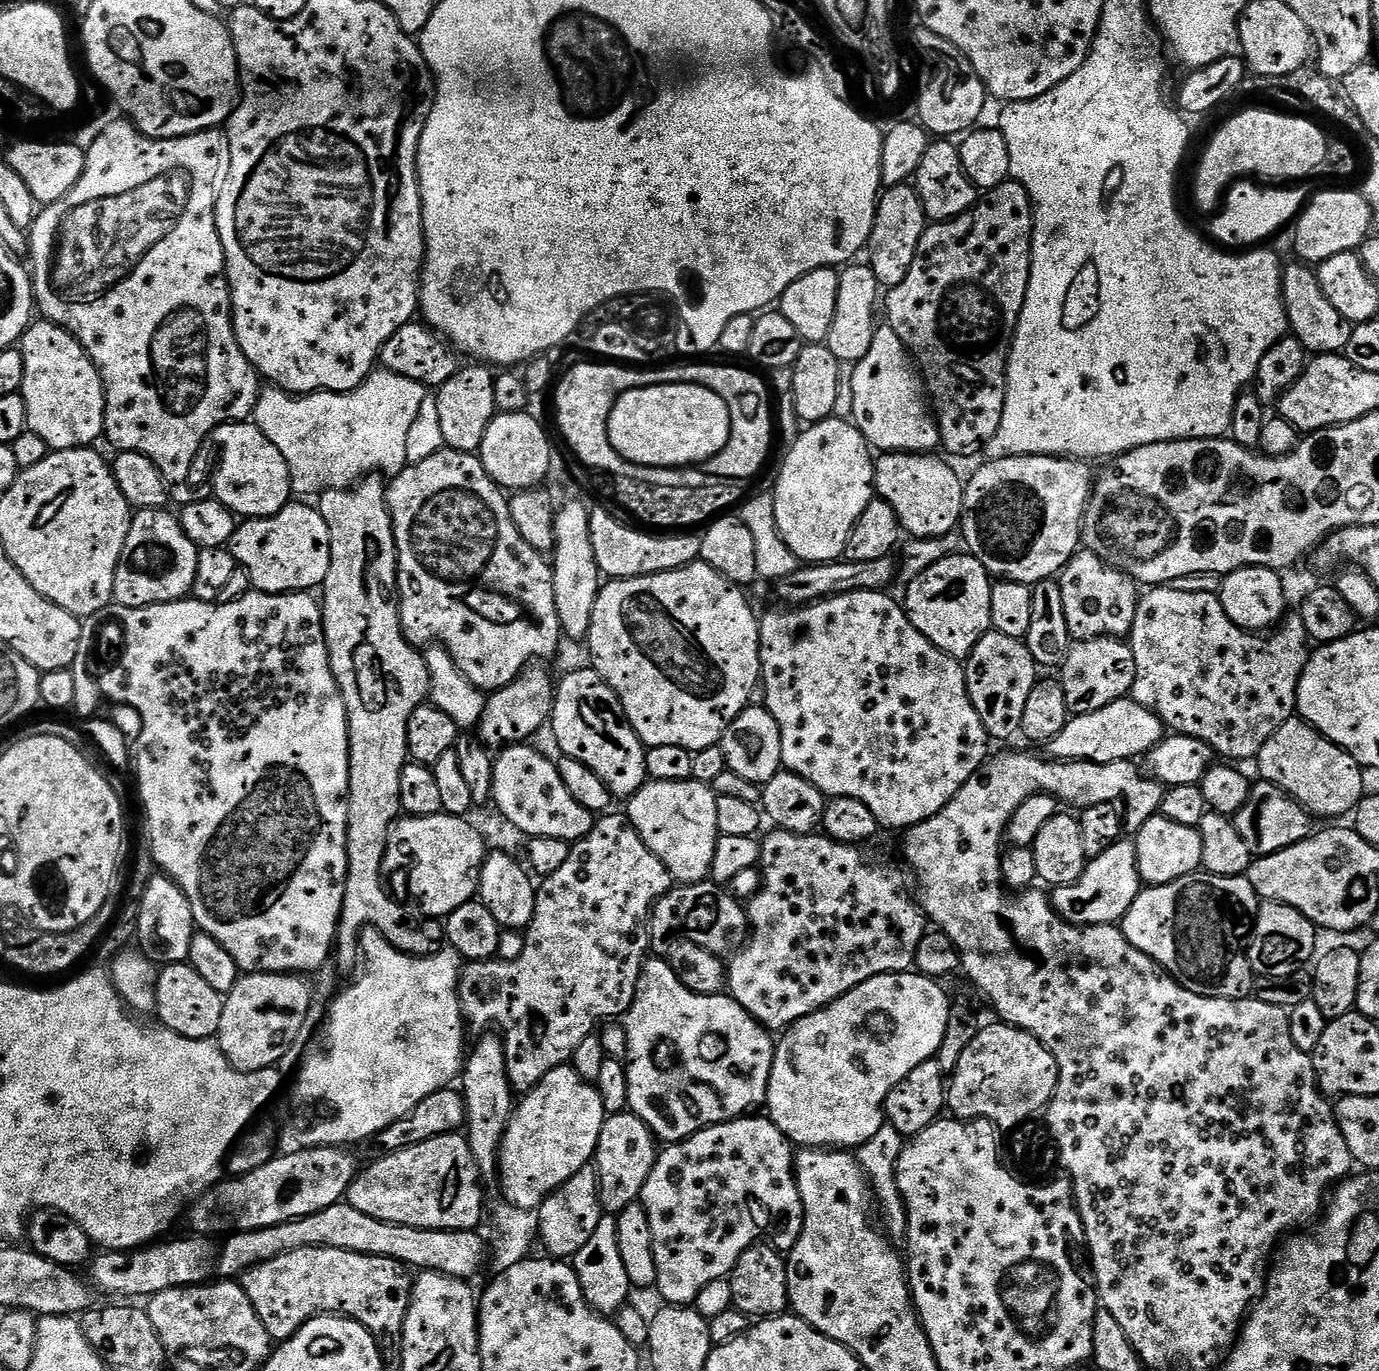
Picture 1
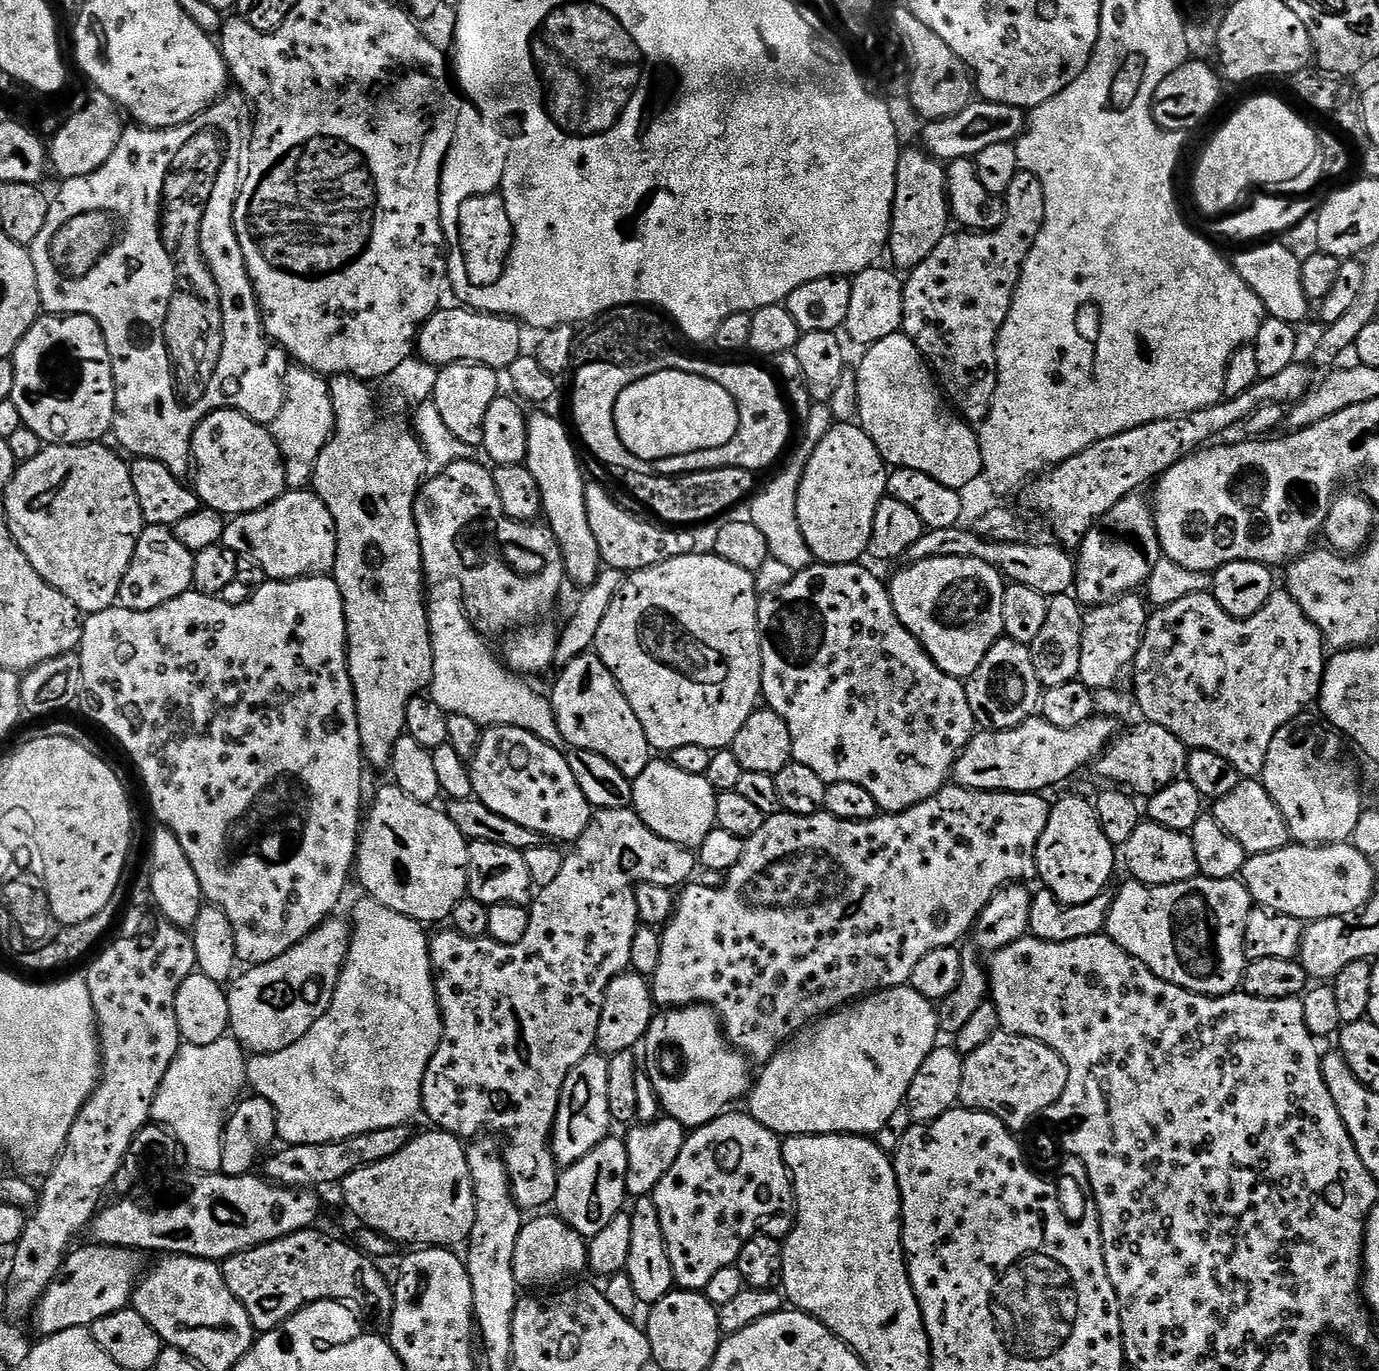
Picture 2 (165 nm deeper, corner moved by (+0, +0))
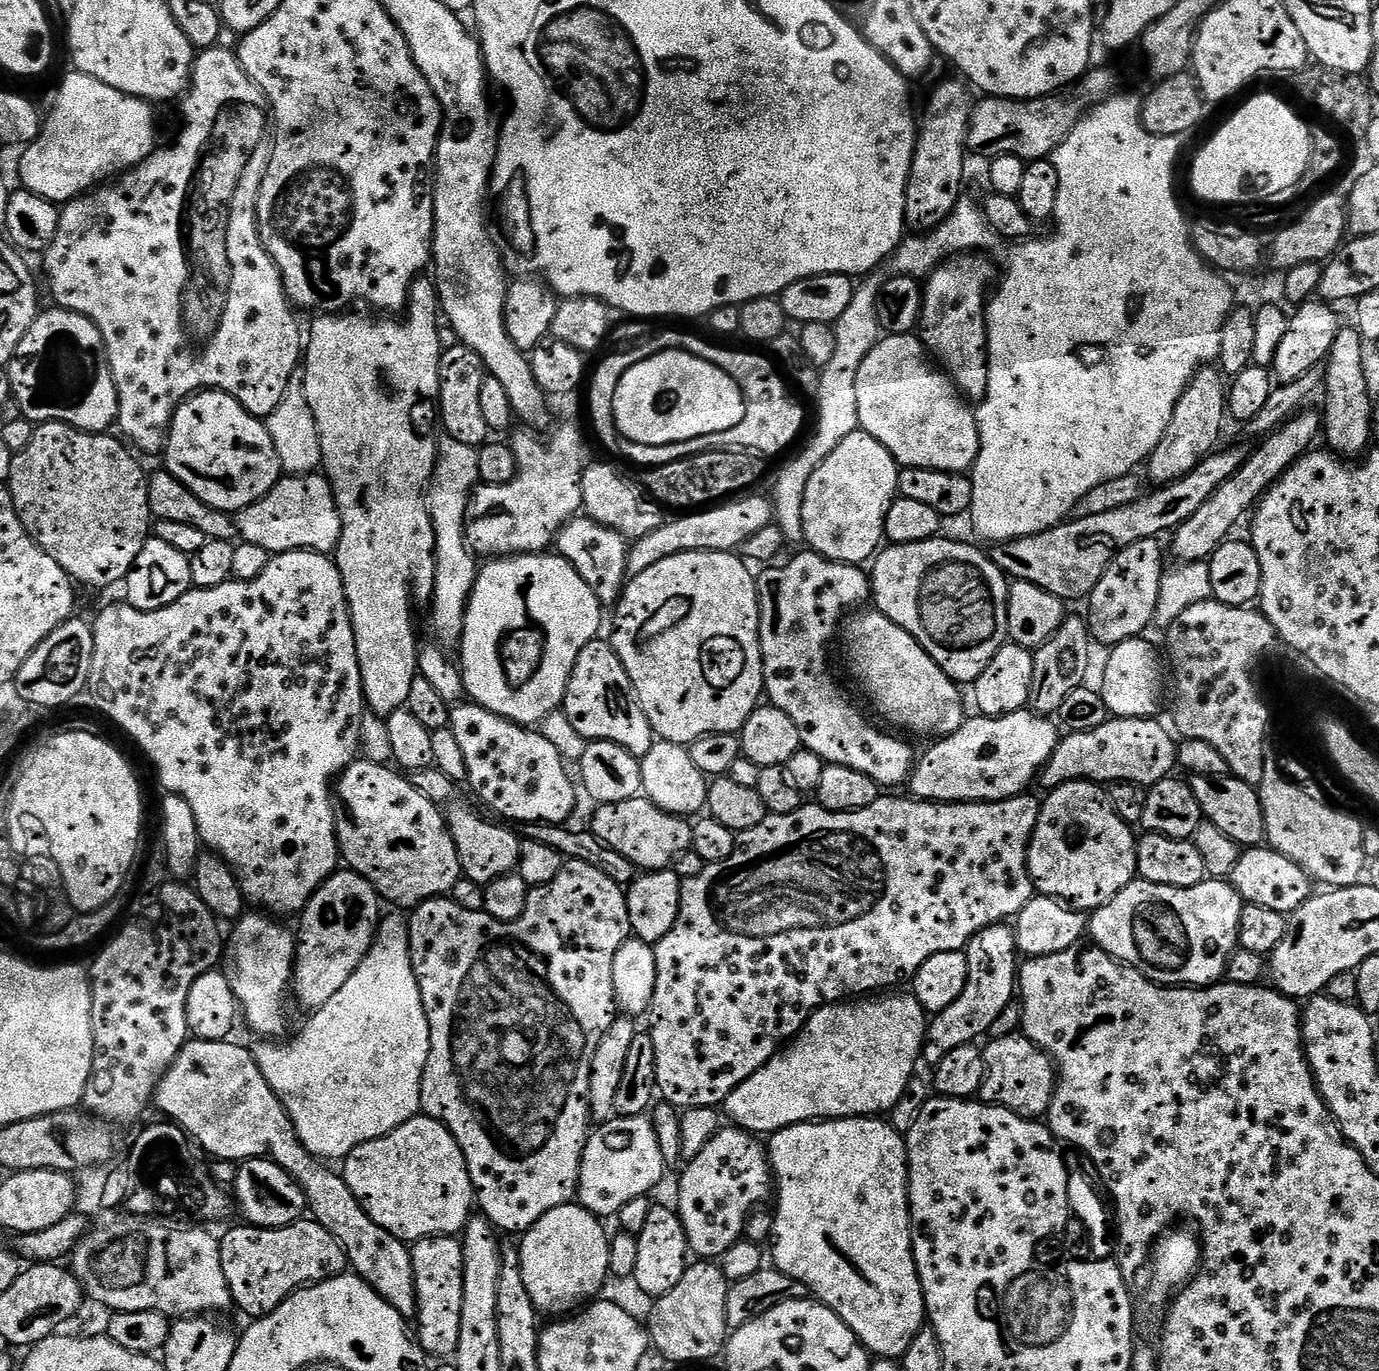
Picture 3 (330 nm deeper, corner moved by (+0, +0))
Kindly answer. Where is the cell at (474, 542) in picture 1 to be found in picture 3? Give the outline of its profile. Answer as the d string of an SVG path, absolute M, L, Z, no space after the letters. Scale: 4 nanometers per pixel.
M572 424L554 428L549 440L543 440L540 437L543 435L536 430L513 431L510 440L516 455L516 477L506 484L481 483L473 492L464 518L464 539L477 557L503 558L543 553L553 547L557 532L583 509L580 476L586 467L584 436Z

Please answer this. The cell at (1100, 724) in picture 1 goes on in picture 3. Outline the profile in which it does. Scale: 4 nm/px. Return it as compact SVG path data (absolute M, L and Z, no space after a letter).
M1021 710L1005 716L982 716L965 719L964 725L948 736L937 739L924 757L915 761L910 777L911 795L917 800L937 802L983 802L985 800L1009 800L1029 791L1039 777L1044 763L1056 749L1058 729L1051 719L1037 716L1035 712Z

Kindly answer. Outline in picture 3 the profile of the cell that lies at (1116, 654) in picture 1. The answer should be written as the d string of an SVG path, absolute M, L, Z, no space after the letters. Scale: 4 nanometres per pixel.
M1142 538L1138 542L1130 542L1130 546L1126 546L1112 557L1098 586L1094 586L1092 593L1086 597L1088 602L1086 619L1093 641L1113 646L1136 637L1143 637L1146 633L1144 631L1150 626L1153 627L1158 604L1158 590L1166 571L1164 552L1160 549L1160 543L1159 539Z

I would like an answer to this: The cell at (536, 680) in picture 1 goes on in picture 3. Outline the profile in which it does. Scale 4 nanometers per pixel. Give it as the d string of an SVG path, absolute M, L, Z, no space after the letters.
M767 495L752 496L749 500L736 498L707 510L696 510L691 514L680 514L677 520L669 519L661 528L646 534L646 538L631 541L628 550L629 577L642 574L654 562L662 562L662 558L670 558L683 552L732 552L739 549L750 538L750 534L758 534L767 524L773 523L774 513L772 501Z

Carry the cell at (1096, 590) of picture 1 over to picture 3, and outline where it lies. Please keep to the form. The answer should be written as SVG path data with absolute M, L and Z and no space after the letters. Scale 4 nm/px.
M1205 366L1193 376L1186 386L1182 398L1174 408L1170 426L1162 434L1158 446L1146 461L1148 476L1153 485L1163 486L1181 480L1199 466L1200 462L1211 456L1220 440L1220 431L1226 421L1226 380L1215 367Z

